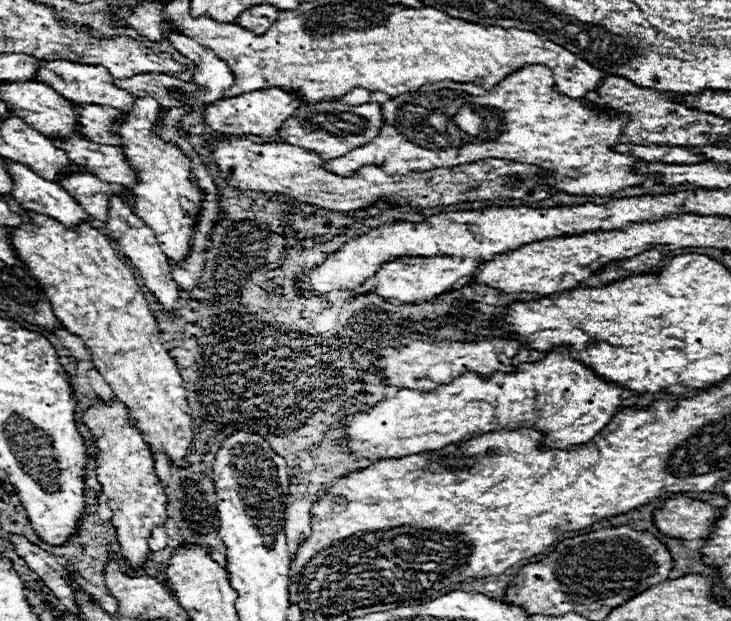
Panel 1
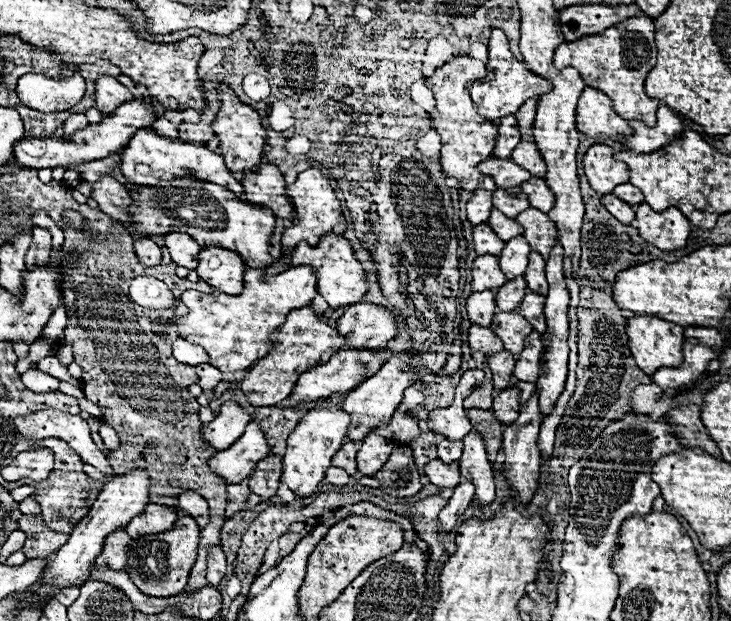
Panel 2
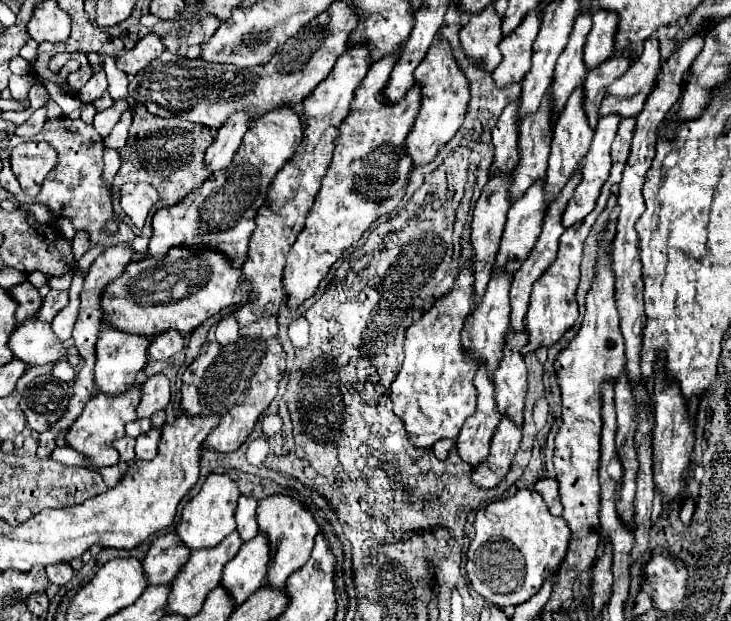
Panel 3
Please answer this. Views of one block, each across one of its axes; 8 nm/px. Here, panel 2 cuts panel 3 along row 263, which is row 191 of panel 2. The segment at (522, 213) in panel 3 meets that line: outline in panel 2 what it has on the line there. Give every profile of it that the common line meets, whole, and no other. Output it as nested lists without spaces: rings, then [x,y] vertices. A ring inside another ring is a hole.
[[[520,186],[514,188],[498,188],[492,196],[494,208],[498,208],[500,212],[504,212],[508,218],[516,218],[520,212],[530,208],[528,196],[522,192]]]

